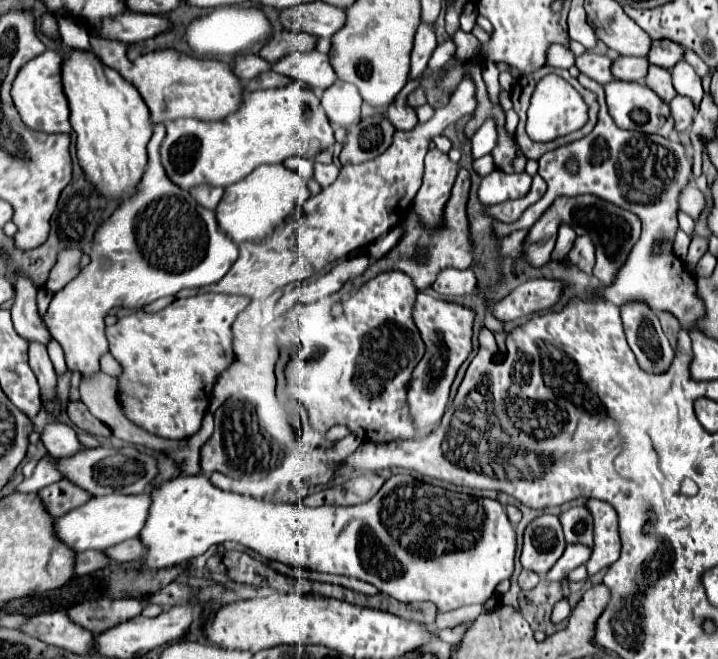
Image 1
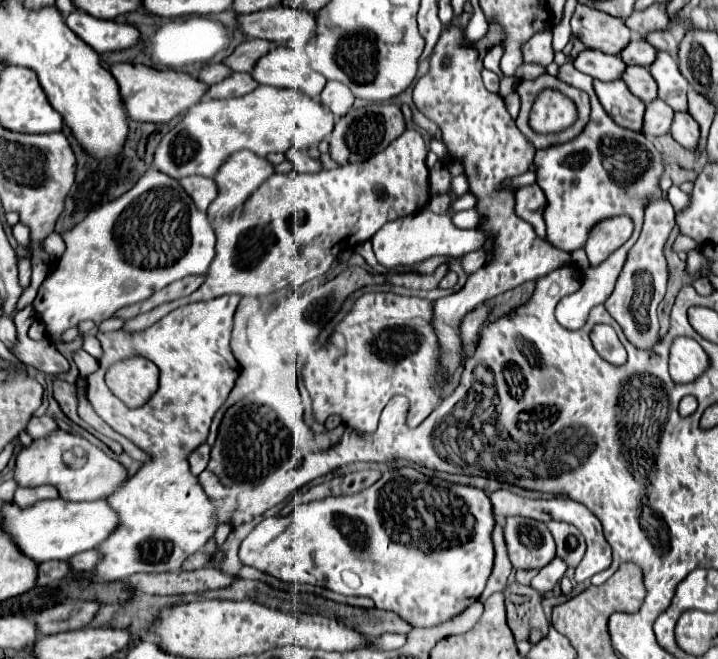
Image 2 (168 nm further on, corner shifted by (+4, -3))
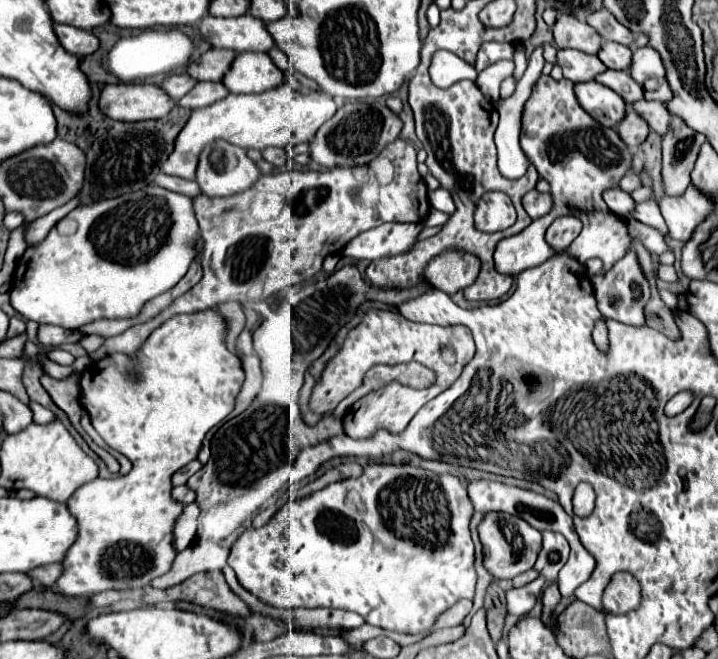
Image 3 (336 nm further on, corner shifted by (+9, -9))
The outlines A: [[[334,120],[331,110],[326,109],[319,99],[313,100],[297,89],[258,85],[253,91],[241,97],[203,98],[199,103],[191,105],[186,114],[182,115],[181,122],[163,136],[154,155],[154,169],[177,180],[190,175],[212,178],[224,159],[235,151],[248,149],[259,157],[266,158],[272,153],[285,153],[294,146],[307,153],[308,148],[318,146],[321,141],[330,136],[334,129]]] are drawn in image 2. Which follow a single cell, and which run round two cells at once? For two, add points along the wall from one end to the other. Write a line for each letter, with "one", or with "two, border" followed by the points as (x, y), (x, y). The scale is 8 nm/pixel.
A: one

